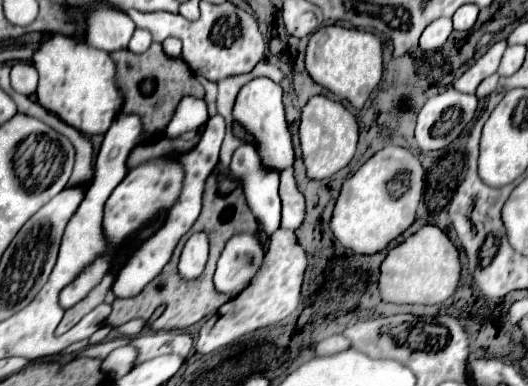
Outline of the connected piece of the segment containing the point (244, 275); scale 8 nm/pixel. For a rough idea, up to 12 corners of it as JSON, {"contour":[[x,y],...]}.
{"contour":[[250,234],[232,236],[218,260],[214,286],[236,296],[264,258]]}

